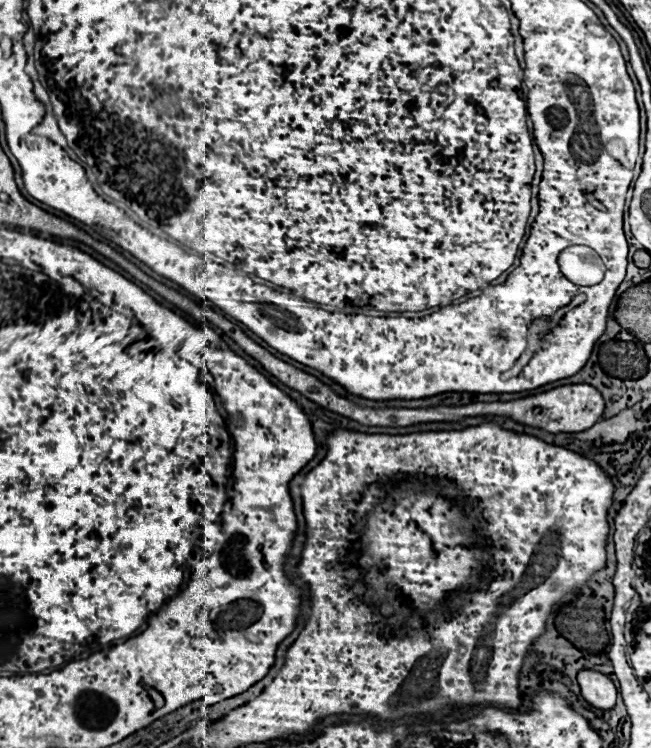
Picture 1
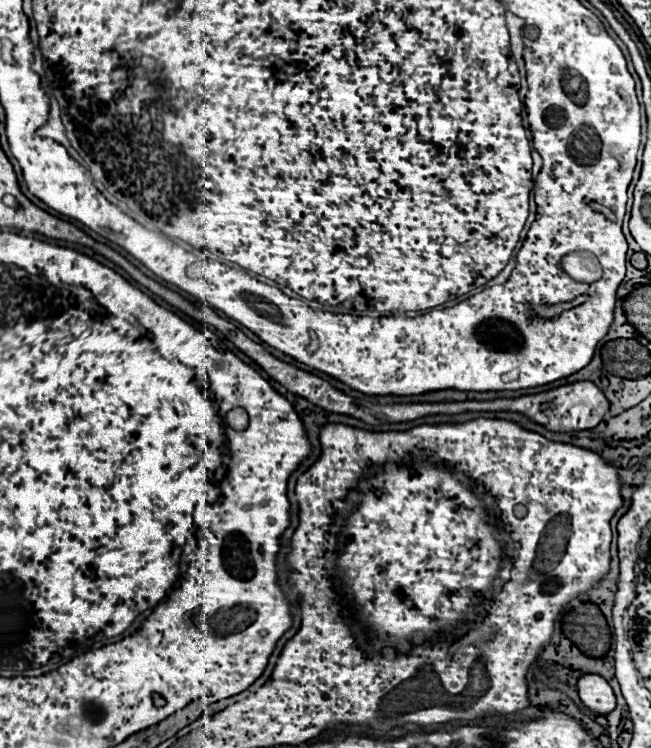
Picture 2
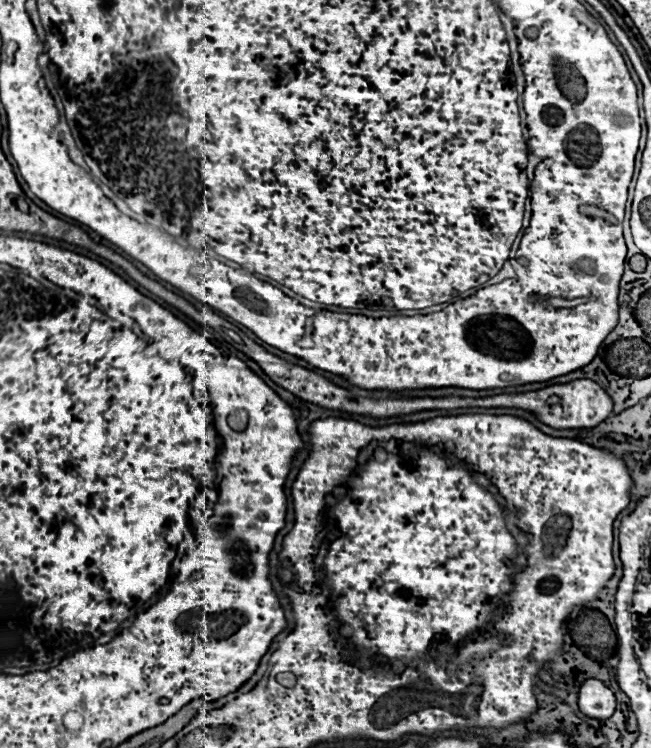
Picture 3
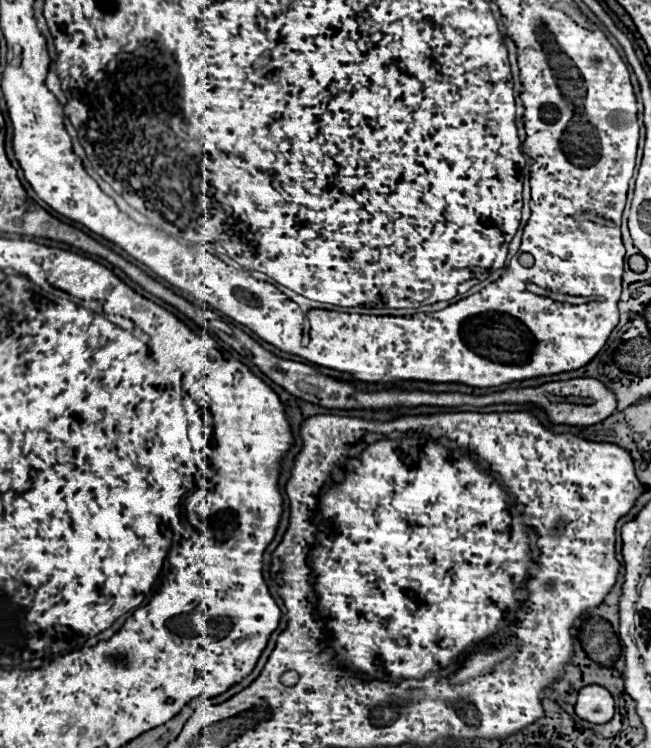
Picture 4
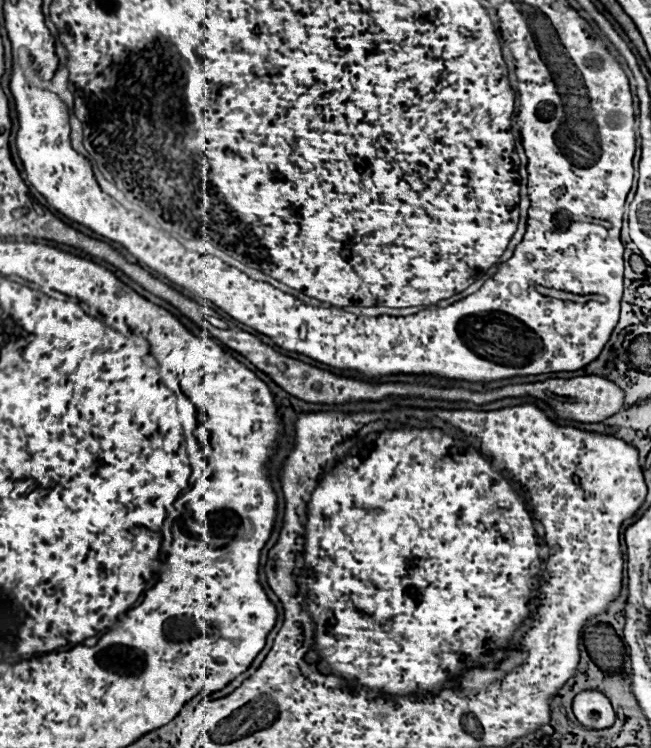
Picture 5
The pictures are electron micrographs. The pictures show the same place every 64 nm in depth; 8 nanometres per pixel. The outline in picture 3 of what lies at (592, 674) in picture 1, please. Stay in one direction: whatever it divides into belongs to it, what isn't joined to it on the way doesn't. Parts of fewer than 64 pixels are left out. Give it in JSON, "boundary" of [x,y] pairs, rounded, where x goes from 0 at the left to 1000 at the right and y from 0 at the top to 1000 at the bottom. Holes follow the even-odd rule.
{"boundary":[[[903,906],[891,917],[888,944],[891,944],[891,952],[903,955],[906,960],[925,963],[925,960],[940,957],[940,952],[946,947],[946,933],[928,912],[922,912],[916,906]]]}

